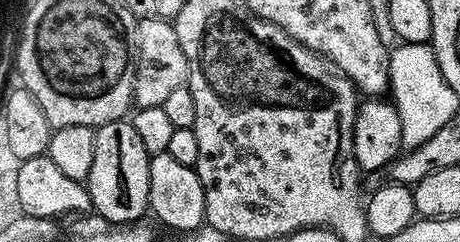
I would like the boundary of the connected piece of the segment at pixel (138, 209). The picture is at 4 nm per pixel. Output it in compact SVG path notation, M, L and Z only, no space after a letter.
M129 119L113 120L107 124L101 124L96 129L96 154L92 161L90 177L85 180L86 189L90 192L90 203L93 211L105 218L110 224L132 224L147 215L150 207L148 198L148 170L150 169L150 157L152 153L144 146L137 127L129 124Z

